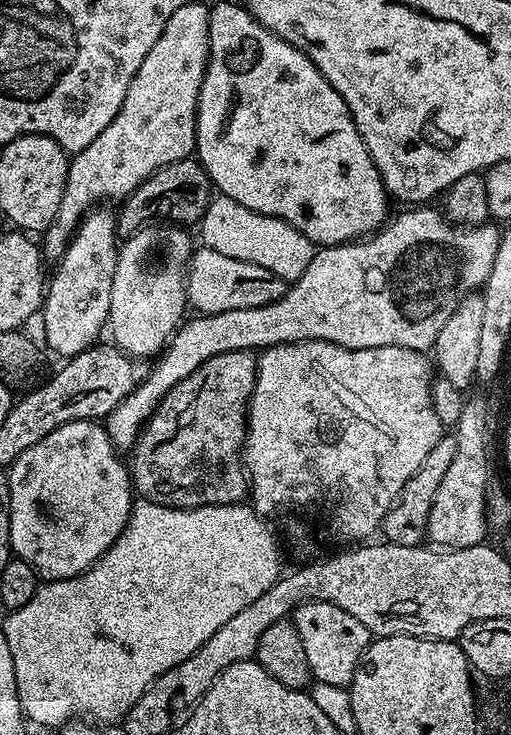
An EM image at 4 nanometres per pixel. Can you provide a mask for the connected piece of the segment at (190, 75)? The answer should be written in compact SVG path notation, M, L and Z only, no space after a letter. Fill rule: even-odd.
M189 2L186 6L174 10L170 14L170 22L162 26L162 34L158 34L158 42L150 46L150 54L138 66L138 74L130 78L130 90L126 90L126 98L122 98L122 106L114 120L86 150L75 153L68 162L68 177L62 194L62 202L58 206L58 214L54 214L54 222L42 233L42 255L45 261L59 261L72 240L72 233L80 227L89 210L97 206L107 205L107 200L123 201L146 178L150 178L160 168L170 166L179 160L187 160L196 150L196 107L200 101L202 82L208 65L210 42L209 5Z

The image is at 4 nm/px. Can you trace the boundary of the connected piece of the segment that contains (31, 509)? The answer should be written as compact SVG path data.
M66 422L42 442L30 446L7 469L10 486L10 542L15 559L24 560L45 581L65 580L87 572L122 534L132 512L134 489L130 468L119 460L103 423Z

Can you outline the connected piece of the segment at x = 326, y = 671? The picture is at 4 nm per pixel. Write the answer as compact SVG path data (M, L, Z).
M310 601L294 613L294 623L298 630L298 638L302 638L302 646L306 650L306 662L310 662L313 677L331 686L348 688L352 683L356 667L364 656L370 643L370 634L358 618L346 614L346 610L338 610L330 602Z

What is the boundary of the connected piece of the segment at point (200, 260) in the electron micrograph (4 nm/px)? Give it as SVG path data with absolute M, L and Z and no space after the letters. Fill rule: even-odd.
M197 247L188 262L188 302L197 313L225 312L226 310L250 310L250 306L266 306L278 302L286 291L286 282L278 274L270 274L254 262L242 262L238 258L226 258L213 248Z

